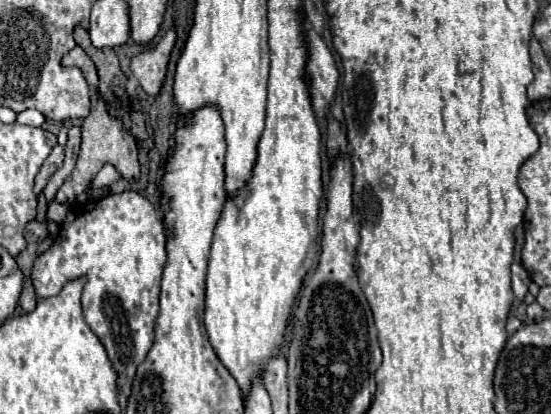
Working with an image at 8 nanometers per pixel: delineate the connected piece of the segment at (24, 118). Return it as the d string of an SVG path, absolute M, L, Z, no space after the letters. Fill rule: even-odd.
M25 109L25 111L21 111L21 113L17 115L17 121L19 121L21 125L41 127L41 125L43 125L43 121L45 121L45 117L43 117L37 109Z

